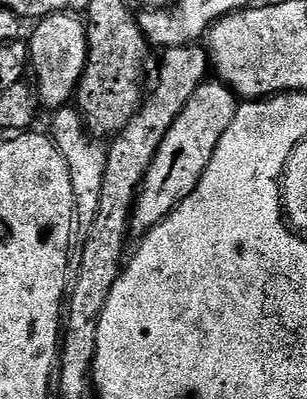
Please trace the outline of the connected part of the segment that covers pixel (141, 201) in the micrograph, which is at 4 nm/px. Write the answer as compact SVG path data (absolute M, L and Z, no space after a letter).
M207 78L196 85L181 114L177 114L177 122L169 126L169 134L165 134L157 150L157 158L153 158L153 166L149 166L141 182L131 211L132 237L146 236L147 232L156 228L182 200L193 194L197 182L201 182L213 158L213 150L217 150L217 142L221 142L221 134L229 130L239 106L240 101L235 93L218 79Z

